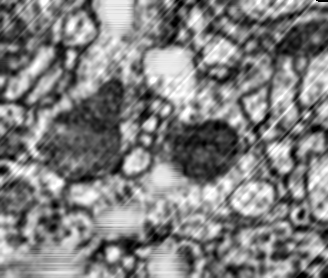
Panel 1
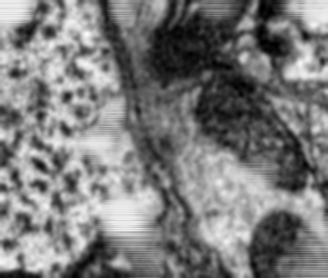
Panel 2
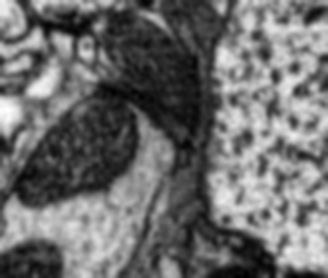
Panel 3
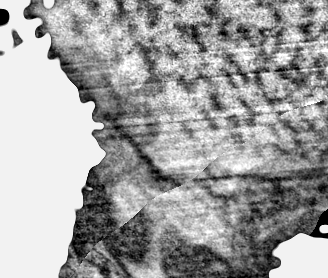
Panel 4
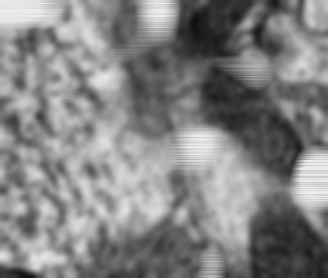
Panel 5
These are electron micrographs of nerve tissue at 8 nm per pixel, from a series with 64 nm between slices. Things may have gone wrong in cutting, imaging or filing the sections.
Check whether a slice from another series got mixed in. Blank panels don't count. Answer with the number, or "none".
1

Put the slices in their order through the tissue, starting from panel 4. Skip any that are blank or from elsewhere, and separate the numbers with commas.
4, 5, 2, 3

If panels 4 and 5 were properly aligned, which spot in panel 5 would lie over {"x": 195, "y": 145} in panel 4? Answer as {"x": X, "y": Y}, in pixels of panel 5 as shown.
{"x": 139, "y": 176}

